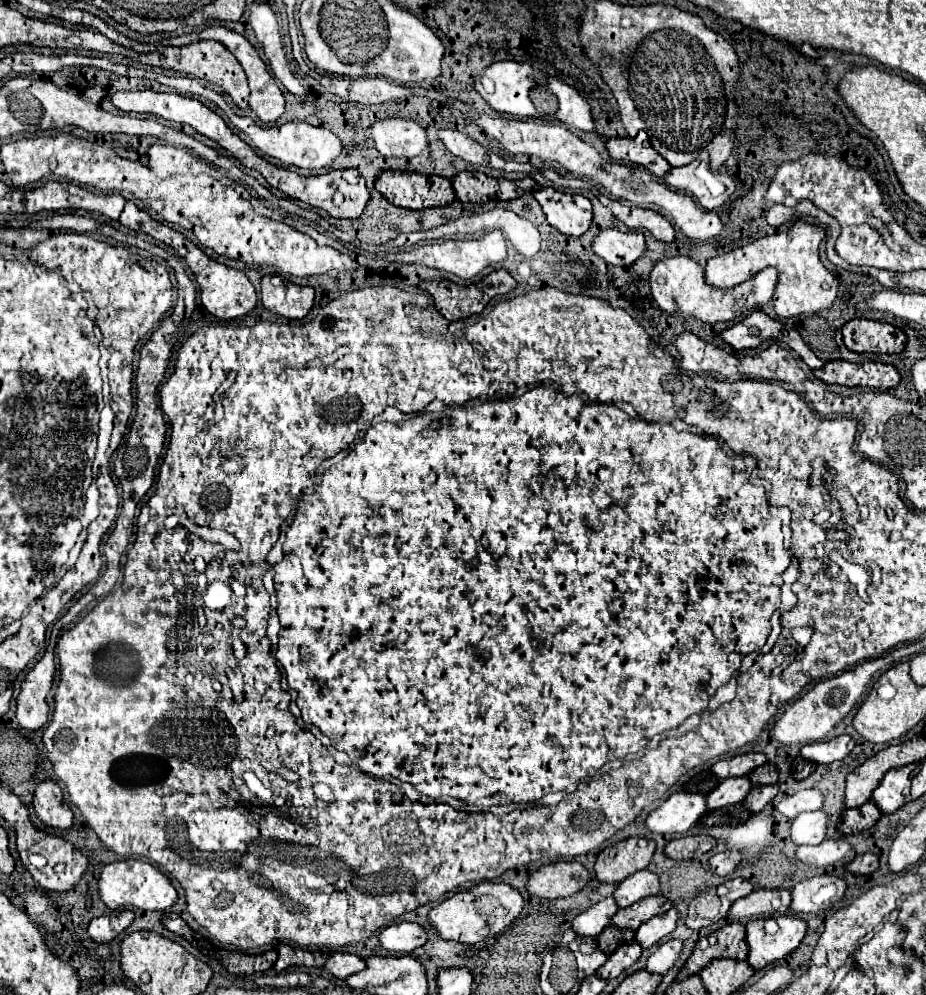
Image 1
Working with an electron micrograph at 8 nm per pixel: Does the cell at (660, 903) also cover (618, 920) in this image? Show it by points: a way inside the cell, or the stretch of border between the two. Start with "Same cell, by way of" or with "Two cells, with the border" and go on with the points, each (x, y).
Same cell, by way of (639, 912)

